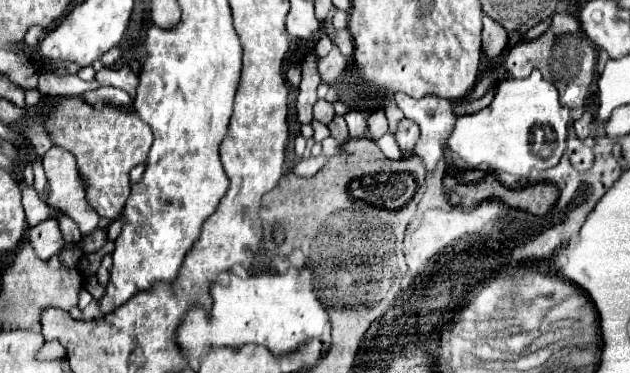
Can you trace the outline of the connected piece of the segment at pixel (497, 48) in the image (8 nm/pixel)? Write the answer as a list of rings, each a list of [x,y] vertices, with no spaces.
[[[483,16],[483,44],[481,44],[481,50],[485,50],[485,54],[489,54],[489,58],[497,58],[505,52],[505,48],[507,48],[507,34],[489,16]]]

